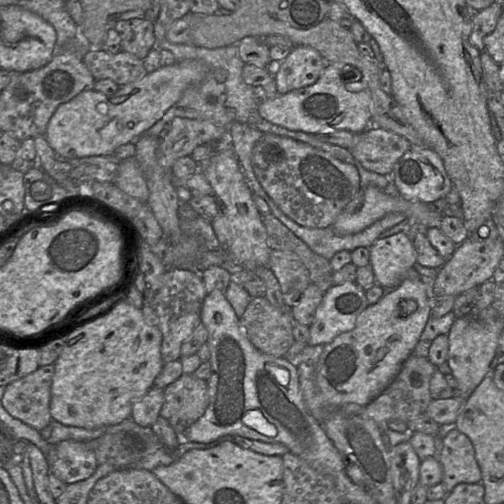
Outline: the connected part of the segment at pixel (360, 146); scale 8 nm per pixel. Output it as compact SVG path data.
M371 124L358 134L350 152L365 169L389 176L395 163L411 147L403 136Z

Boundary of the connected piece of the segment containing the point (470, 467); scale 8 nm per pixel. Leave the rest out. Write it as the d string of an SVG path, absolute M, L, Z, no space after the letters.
M455 427L444 429L441 434L442 450L438 455L443 469L441 483L446 489L446 495L459 483L481 483L481 471L475 457L475 450L470 439Z

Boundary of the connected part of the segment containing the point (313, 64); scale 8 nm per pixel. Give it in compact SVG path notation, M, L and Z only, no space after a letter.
M295 46L280 64L270 62L266 67L276 79L278 94L313 85L320 77L327 62L314 48Z

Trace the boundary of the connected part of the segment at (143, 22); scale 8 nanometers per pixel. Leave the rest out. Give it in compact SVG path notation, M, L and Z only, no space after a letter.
M148 18L119 20L114 29L121 37L121 50L143 60L157 46L154 24Z

